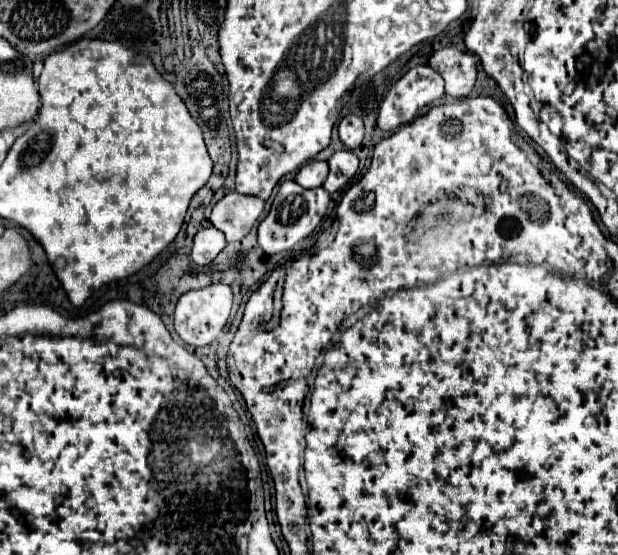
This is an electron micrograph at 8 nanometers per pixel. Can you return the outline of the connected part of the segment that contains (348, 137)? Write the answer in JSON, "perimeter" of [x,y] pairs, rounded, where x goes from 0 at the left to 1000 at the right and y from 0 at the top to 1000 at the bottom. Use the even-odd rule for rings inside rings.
{"perimeter":[[[561,205],[549,220],[549,249],[565,270],[578,267],[587,252],[587,220],[584,220],[584,213],[574,209],[574,205]]]}

